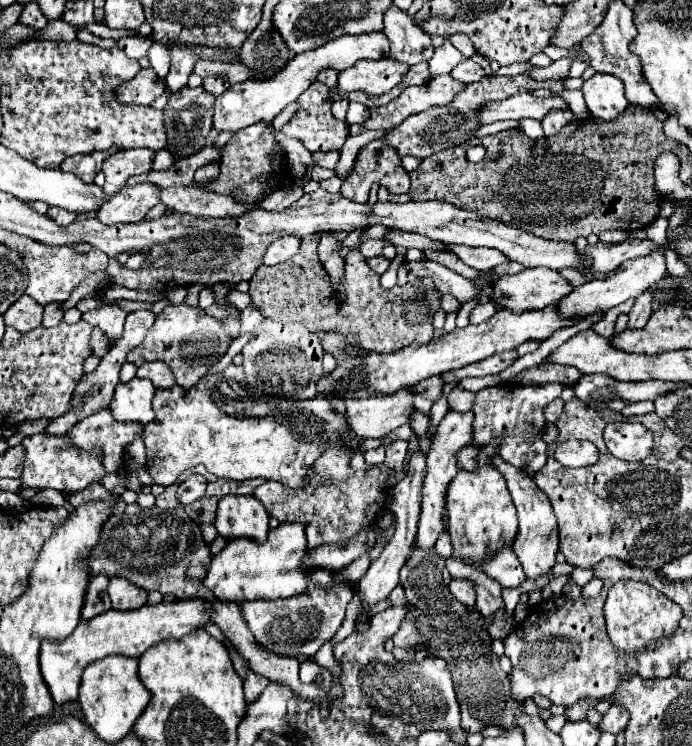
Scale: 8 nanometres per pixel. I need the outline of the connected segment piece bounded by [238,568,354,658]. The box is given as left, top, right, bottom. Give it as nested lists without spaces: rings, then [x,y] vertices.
[[[314,568],[308,572],[310,584],[306,592],[294,598],[282,600],[246,600],[238,602],[240,612],[254,634],[256,642],[272,654],[278,656],[312,656],[318,648],[328,642],[344,620],[344,612],[348,602],[354,596],[352,586],[348,582],[336,580],[336,572],[328,568]]]

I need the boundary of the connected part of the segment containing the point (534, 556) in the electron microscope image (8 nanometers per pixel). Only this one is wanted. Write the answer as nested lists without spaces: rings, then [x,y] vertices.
[[[498,454],[492,456],[492,464],[506,478],[510,496],[518,510],[518,534],[516,534],[512,548],[524,568],[524,574],[528,578],[536,580],[538,576],[542,576],[544,572],[548,572],[554,566],[554,558],[558,552],[558,524],[556,524],[556,516],[554,516],[552,508],[550,508],[550,500],[546,500],[546,494],[534,484],[534,480],[530,476],[526,476],[526,472],[504,462]]]

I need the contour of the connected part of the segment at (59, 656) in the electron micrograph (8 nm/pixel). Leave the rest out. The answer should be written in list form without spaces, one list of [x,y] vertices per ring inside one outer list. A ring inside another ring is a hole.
[[[174,600],[174,602],[160,602],[160,604],[146,604],[134,612],[118,612],[108,610],[104,614],[94,616],[92,620],[80,620],[76,630],[66,636],[64,640],[42,640],[40,648],[40,672],[42,678],[54,698],[56,704],[72,702],[78,698],[78,686],[82,678],[82,670],[102,656],[108,654],[122,654],[130,658],[138,658],[144,650],[158,644],[166,638],[182,638],[192,634],[198,628],[204,628],[212,622],[214,604],[210,600]]]

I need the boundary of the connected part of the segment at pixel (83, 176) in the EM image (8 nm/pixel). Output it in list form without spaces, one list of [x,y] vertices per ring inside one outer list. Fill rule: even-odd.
[[[112,146],[104,152],[90,152],[90,156],[70,156],[70,160],[62,162],[62,170],[78,176],[86,184],[94,184],[94,178],[102,170],[104,160],[114,152],[118,152],[118,146]]]

